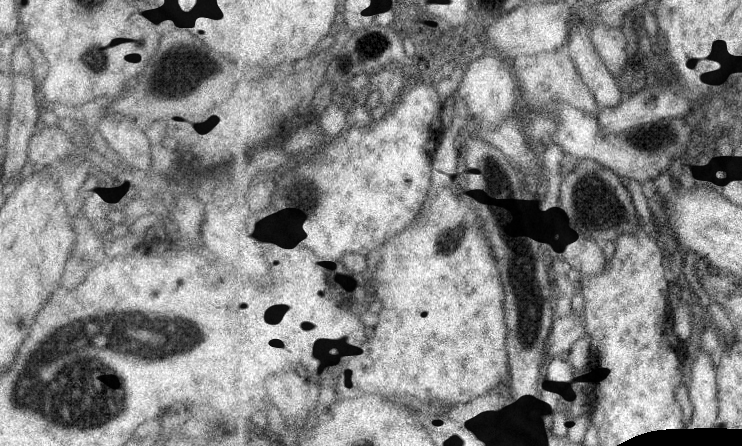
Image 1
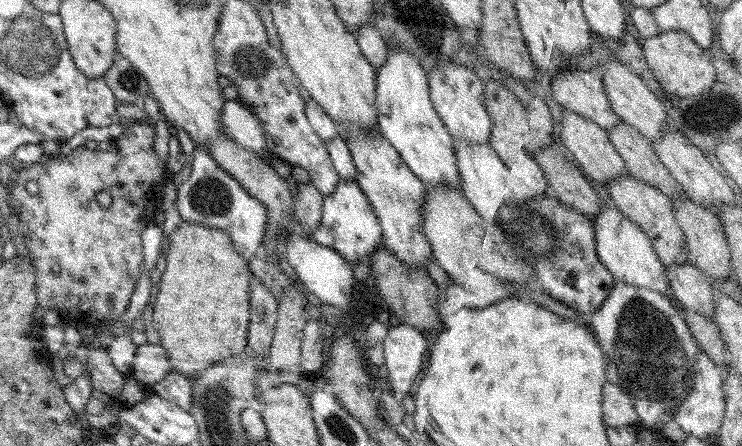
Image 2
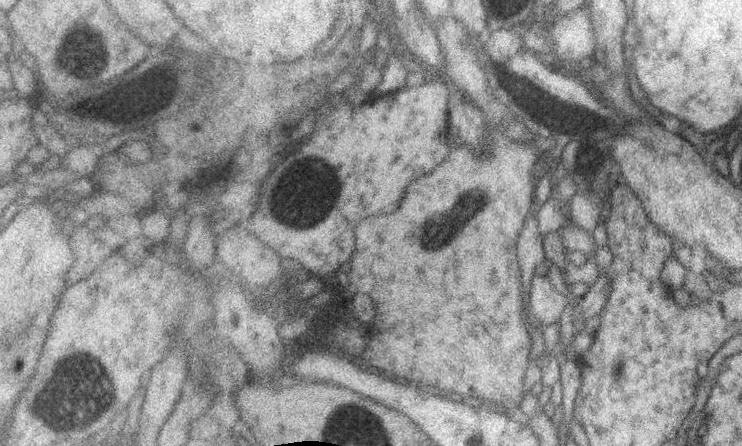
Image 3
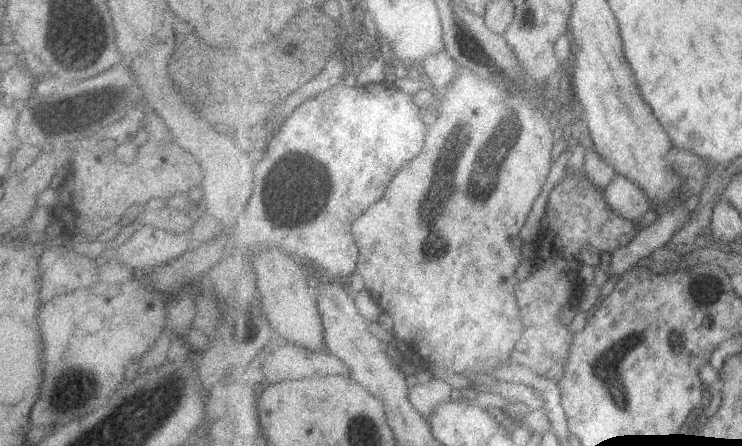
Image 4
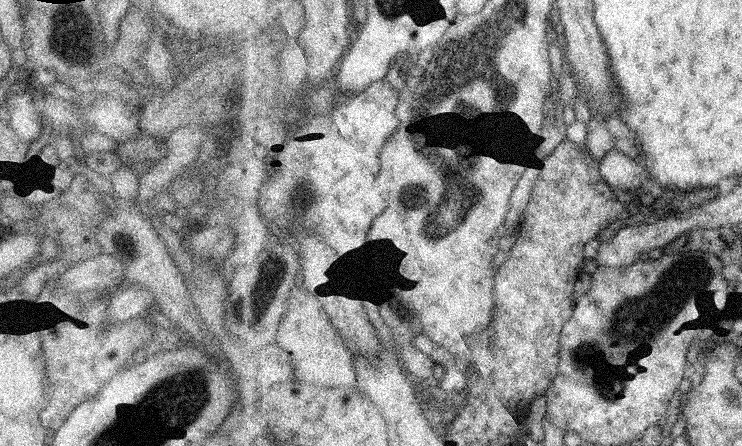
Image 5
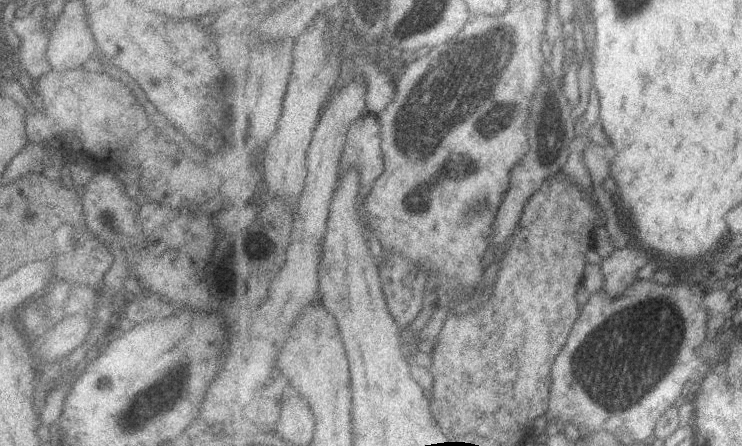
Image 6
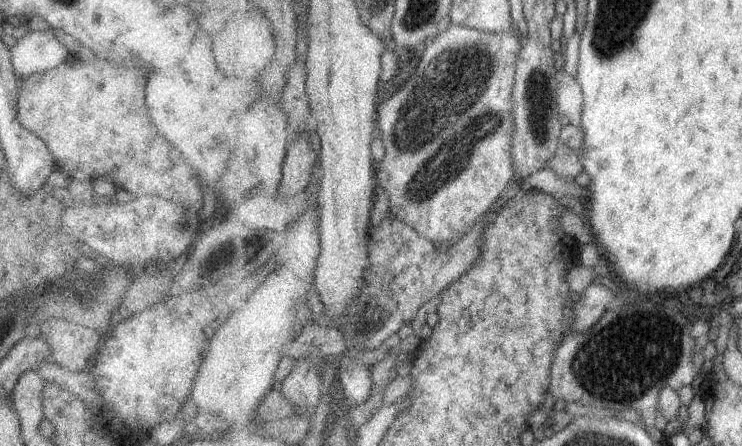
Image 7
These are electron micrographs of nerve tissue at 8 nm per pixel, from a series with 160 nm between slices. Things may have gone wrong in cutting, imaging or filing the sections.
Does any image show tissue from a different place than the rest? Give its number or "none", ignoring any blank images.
2

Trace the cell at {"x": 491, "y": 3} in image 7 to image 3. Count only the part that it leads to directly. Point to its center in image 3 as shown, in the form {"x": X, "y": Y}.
{"x": 468, "y": 6}

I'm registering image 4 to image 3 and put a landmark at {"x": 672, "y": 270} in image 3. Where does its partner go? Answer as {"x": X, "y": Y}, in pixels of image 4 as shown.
{"x": 670, "y": 262}

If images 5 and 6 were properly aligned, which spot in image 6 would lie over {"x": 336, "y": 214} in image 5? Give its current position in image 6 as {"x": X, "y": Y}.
{"x": 329, "y": 201}

